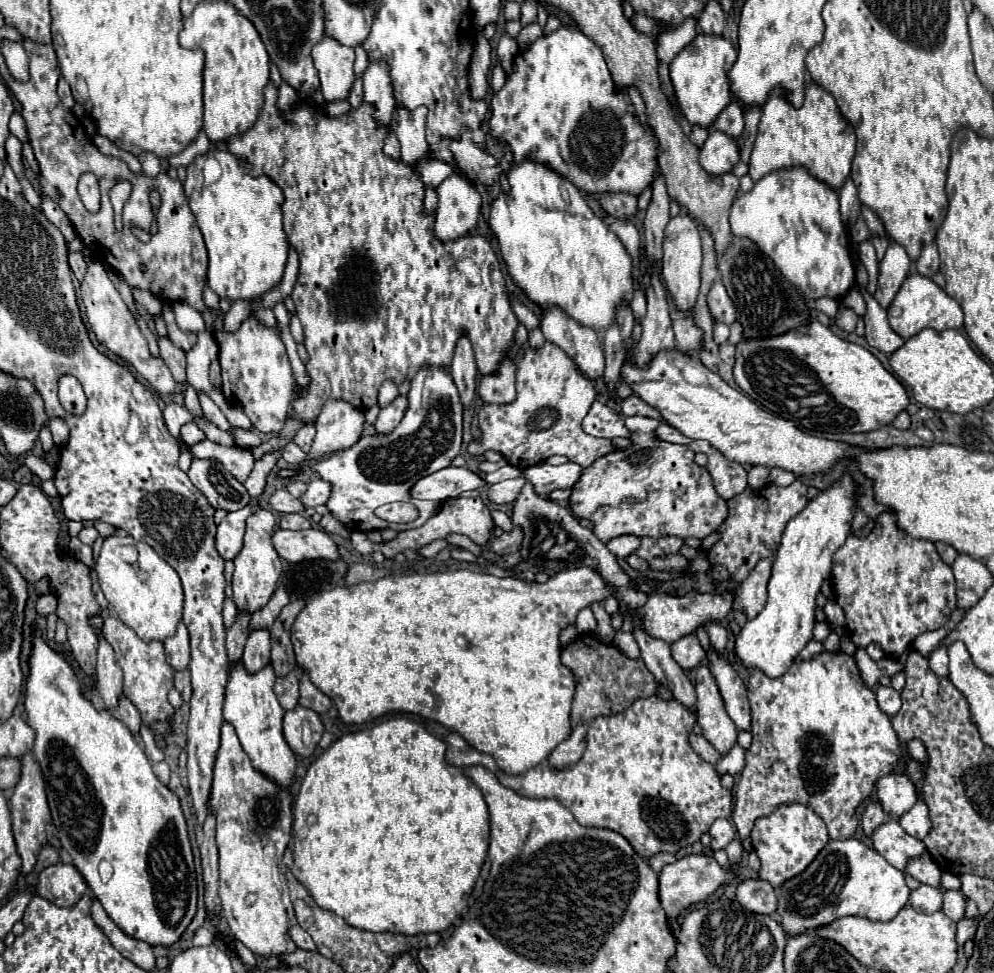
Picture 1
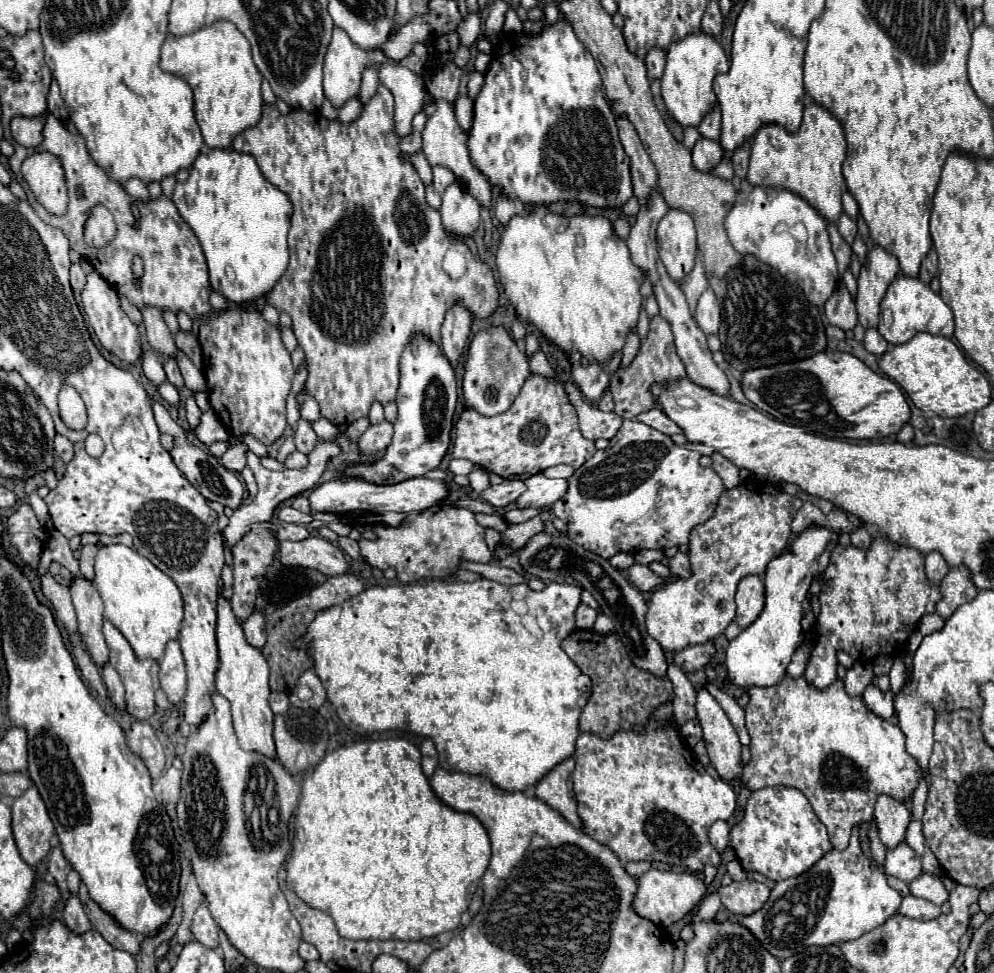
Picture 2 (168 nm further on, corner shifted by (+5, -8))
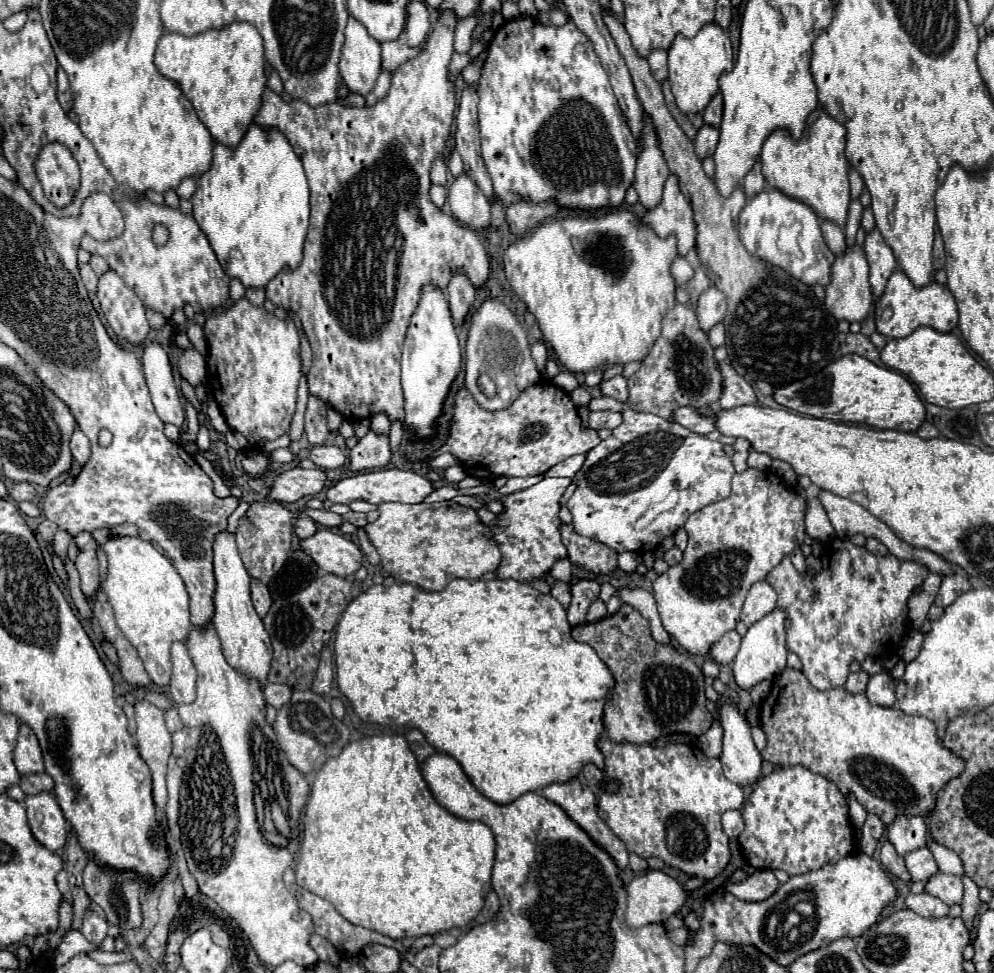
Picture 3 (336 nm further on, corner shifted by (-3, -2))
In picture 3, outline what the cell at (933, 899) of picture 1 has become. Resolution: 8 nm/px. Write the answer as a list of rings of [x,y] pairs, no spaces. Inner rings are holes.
[[[908,894],[906,898],[906,906],[916,912],[918,916],[924,916],[924,918],[942,918],[942,916],[948,916],[948,906],[932,896],[932,894]]]

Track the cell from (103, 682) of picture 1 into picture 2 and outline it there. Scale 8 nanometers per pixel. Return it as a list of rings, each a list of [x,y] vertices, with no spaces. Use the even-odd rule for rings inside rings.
[[[74,578],[72,586],[72,602],[78,614],[78,638],[82,640],[82,644],[86,646],[90,658],[94,660],[94,664],[100,668],[104,666],[104,662],[108,662],[108,646],[104,642],[104,634],[102,634],[102,612],[104,612],[104,604],[100,594],[94,590],[90,580],[80,580]]]

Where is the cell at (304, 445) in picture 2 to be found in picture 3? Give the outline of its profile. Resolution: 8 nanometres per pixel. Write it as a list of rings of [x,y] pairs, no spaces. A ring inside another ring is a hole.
[[[318,396],[308,398],[308,408],[306,408],[306,426],[304,432],[308,436],[308,442],[312,446],[322,446],[330,434],[328,430],[328,420],[326,420],[326,410],[328,404],[320,400]]]

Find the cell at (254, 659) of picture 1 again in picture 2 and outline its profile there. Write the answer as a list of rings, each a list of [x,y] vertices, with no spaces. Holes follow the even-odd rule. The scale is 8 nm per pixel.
[[[254,612],[246,622],[244,622],[244,636],[248,640],[250,646],[256,646],[258,650],[264,648],[266,642],[266,634],[264,634],[264,614]]]

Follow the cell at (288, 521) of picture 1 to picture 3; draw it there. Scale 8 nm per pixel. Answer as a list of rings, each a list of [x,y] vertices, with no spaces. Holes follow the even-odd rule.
[[[298,516],[296,522],[294,522],[294,532],[296,532],[296,536],[302,538],[302,540],[304,540],[304,538],[310,538],[316,530],[318,530],[318,528],[316,528],[314,520],[308,518],[308,516]]]

